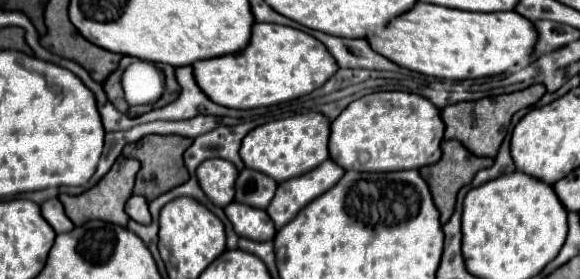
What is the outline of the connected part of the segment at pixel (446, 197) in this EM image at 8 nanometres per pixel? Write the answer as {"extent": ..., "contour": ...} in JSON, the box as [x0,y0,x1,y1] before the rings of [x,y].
{"extent":[419,141,493,223],"contour":[[[443,141],[441,151],[441,159],[433,165],[421,167],[419,173],[431,189],[435,207],[441,213],[441,223],[447,223],[455,207],[457,191],[471,183],[479,169],[491,167],[493,159],[471,155],[459,141]]]}

